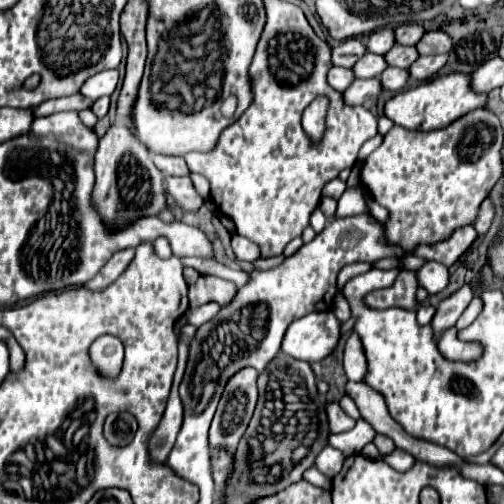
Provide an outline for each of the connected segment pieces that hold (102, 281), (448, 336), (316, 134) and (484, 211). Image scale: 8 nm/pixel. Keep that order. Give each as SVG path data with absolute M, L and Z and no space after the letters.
M126 248L126 250L116 252L116 254L106 262L106 266L98 272L98 276L94 276L94 278L86 284L86 288L90 288L90 290L104 290L106 286L110 286L110 284L128 268L128 264L132 262L132 258L134 258L134 248Z
M450 328L450 332L444 332L444 336L438 340L440 354L446 360L474 360L482 350L478 344L466 344L456 338L456 328Z
M314 100L310 108L306 108L302 116L302 126L310 132L312 140L320 140L324 132L324 118L326 118L326 100Z
M488 198L488 200L482 202L478 220L476 220L476 224L474 224L474 228L476 228L476 232L478 232L480 236L484 236L484 234L488 232L490 224L492 224L492 218L494 218L494 204L492 204L492 200Z

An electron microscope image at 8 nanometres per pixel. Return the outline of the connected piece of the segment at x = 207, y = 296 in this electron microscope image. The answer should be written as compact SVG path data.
M200 276L189 286L189 306L195 308L206 302L228 304L230 298L234 298L234 292L236 292L236 286L228 280L214 278L214 276Z

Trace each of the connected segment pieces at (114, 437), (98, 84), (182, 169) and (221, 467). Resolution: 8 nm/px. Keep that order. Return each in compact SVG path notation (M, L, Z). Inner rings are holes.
M128 412L110 414L104 424L104 436L112 446L128 446L136 434L136 418Z
M102 70L84 82L80 94L84 94L94 102L102 96L110 96L116 90L116 84L118 84L118 70Z
M154 154L154 164L164 176L188 176L188 166L180 156L162 156Z
M232 450L230 452L214 452L212 454L212 470L214 470L214 484L216 492L222 494L226 476L230 474L230 464L232 464Z

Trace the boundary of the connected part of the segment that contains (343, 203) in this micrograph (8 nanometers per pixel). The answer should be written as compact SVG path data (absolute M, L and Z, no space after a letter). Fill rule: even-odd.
M360 187L347 188L338 200L338 206L334 217L342 218L368 213L368 208L363 196L364 194Z

